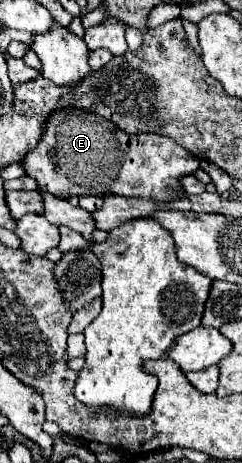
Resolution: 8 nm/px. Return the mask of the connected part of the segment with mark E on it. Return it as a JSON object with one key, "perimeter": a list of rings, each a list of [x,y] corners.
{"perimeter":[[[61,108],[49,114],[41,142],[23,156],[21,164],[25,174],[29,174],[41,190],[57,198],[117,194],[173,200],[175,194],[183,194],[179,178],[183,174],[193,174],[199,168],[199,158],[171,138],[159,134],[131,136],[93,112]]]}

